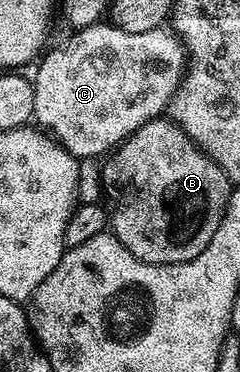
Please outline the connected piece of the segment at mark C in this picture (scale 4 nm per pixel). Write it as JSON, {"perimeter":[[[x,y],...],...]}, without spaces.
{"perimeter":[[[96,24],[75,30],[63,47],[55,46],[51,51],[48,49],[34,67],[34,121],[64,150],[80,160],[95,158],[103,153],[106,155],[130,134],[138,132],[141,124],[145,124],[150,118],[160,117],[170,107],[189,62],[185,43],[174,29],[125,32],[114,24],[103,25]]]}

